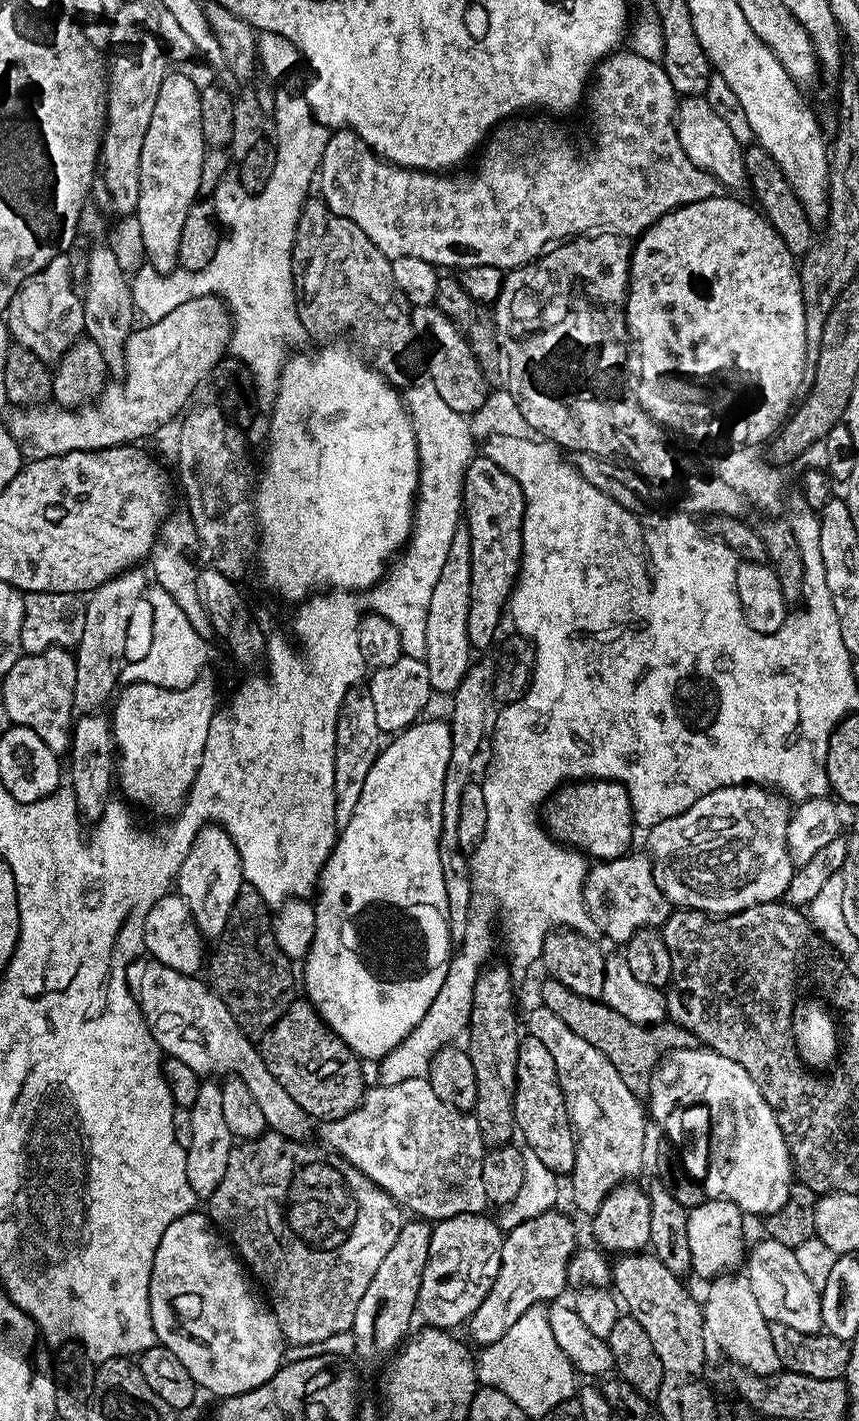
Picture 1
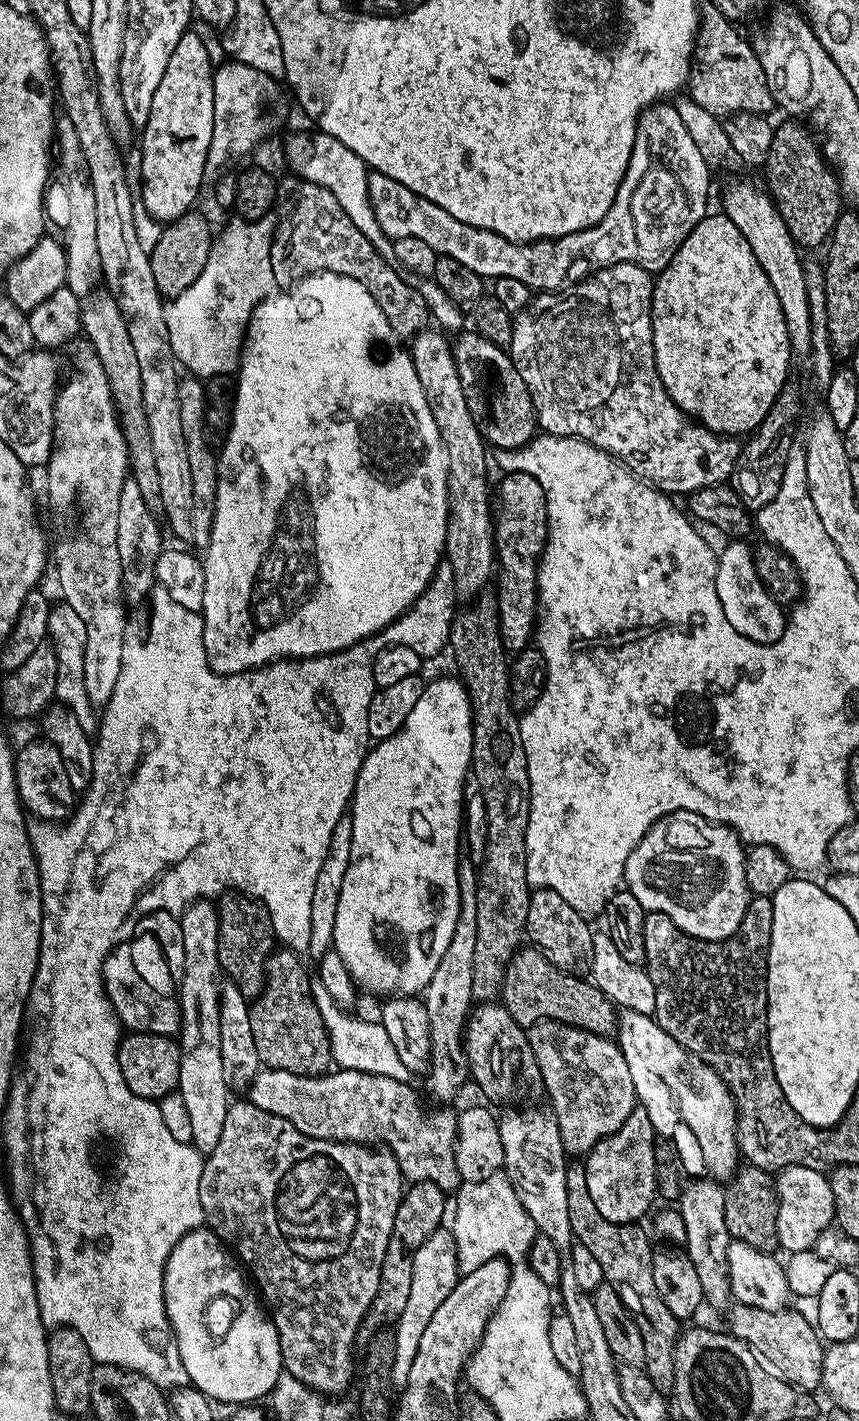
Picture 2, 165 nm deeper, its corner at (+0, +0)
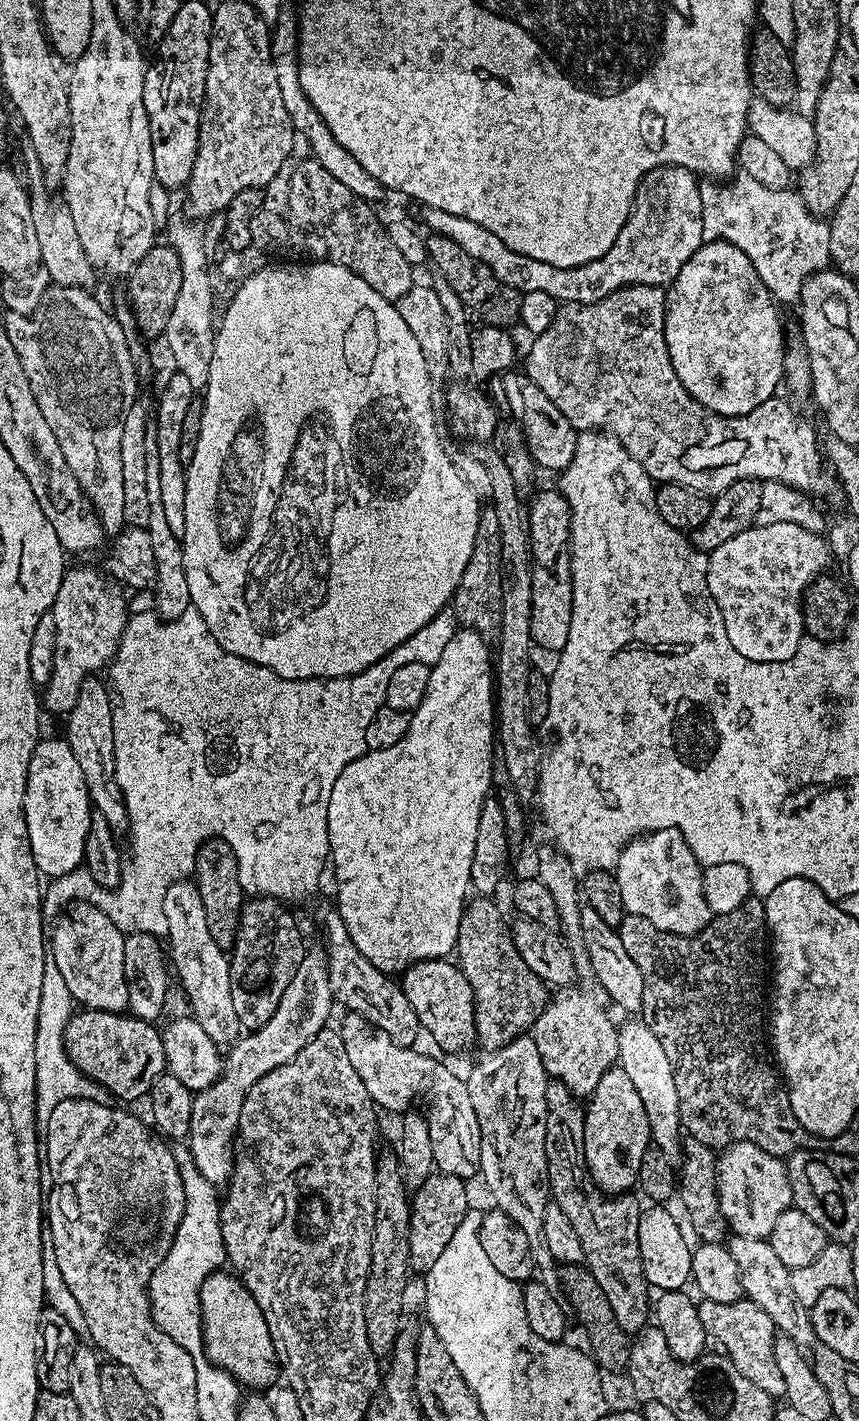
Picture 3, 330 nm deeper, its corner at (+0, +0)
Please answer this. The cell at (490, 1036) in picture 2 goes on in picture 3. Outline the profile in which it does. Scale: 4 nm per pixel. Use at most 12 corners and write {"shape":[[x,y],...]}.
{"shape":[[451,959],[419,960],[398,980],[444,1052],[477,1043],[474,990]]}

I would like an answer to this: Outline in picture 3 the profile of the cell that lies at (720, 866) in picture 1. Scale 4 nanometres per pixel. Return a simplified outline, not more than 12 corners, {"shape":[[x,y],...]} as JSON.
{"shape":[[678,828],[629,840],[614,873],[627,915],[679,936],[712,921]]}

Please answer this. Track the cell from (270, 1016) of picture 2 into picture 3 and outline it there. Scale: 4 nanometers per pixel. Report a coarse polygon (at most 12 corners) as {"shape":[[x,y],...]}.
{"shape":[[248,898],[230,949],[241,1029],[270,1022],[306,951],[285,905]]}

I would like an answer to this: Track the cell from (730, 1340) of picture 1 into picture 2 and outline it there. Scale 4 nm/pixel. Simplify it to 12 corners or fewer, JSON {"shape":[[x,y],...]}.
{"shape":[[681,1187],[684,1251],[705,1303],[730,1302],[724,1188]]}

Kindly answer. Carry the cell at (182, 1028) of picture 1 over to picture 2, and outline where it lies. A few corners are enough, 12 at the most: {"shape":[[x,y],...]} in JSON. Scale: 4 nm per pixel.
{"shape":[[131,943],[104,960],[104,992],[128,1032],[175,1037],[180,1006],[140,977]]}

